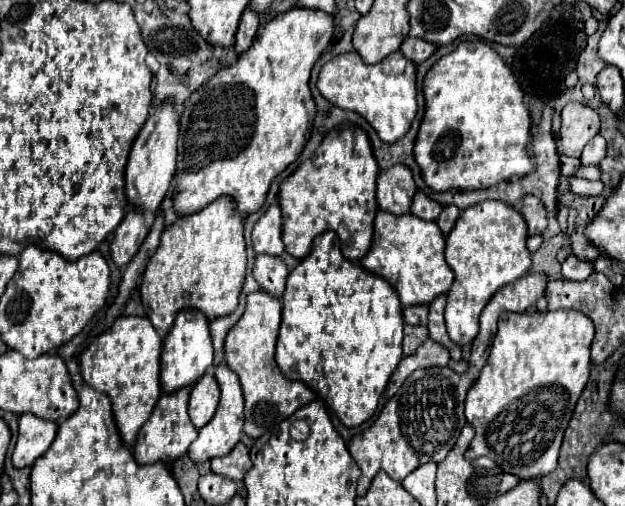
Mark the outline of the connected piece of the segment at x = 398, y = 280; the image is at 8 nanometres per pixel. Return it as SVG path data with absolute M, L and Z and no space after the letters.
M378 211L372 247L362 259L362 267L386 279L398 291L402 307L428 305L438 295L448 293L454 281L454 273L444 259L444 243L446 239L434 221L424 221L410 213L392 215L388 211Z

